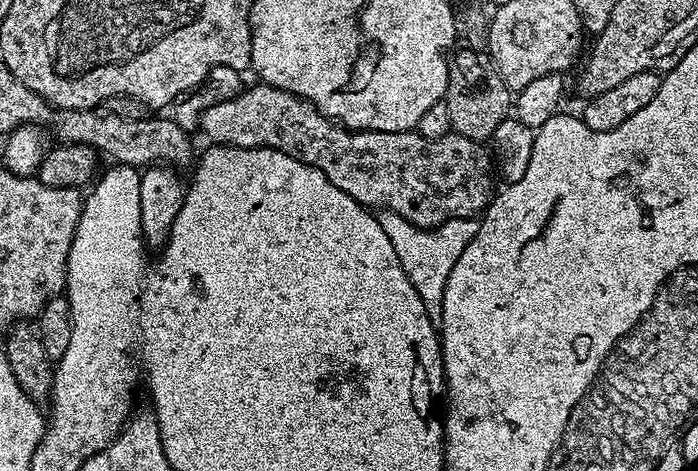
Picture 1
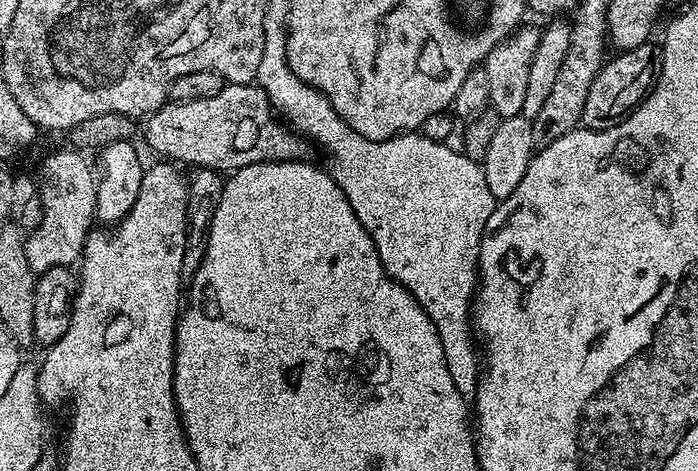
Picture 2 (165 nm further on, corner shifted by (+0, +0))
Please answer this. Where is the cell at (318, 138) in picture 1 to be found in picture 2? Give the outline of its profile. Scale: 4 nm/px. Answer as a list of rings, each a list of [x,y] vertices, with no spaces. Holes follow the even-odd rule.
[[[256,82],[225,83],[214,98],[165,102],[158,111],[148,115],[143,124],[142,136],[144,132],[149,150],[157,152],[160,155],[157,157],[181,165],[214,168],[221,174],[231,174],[267,160],[303,161],[310,149],[309,141],[277,115],[264,89]]]

